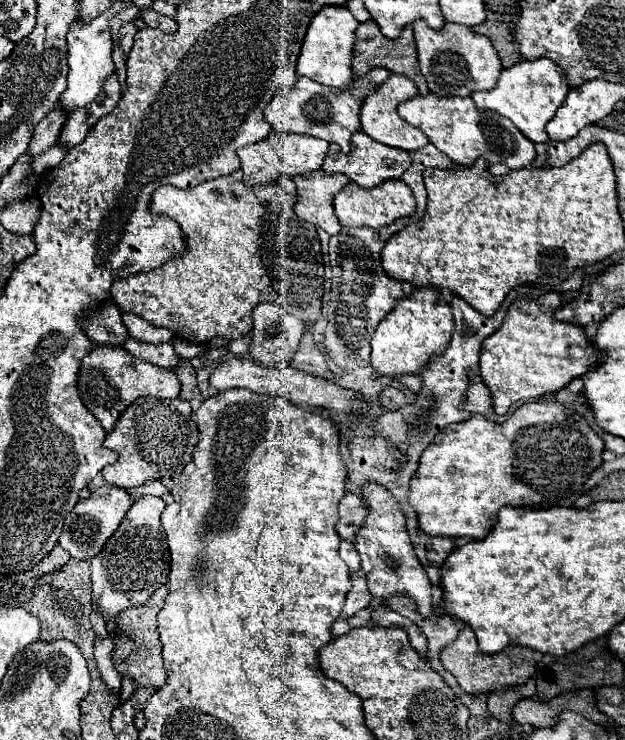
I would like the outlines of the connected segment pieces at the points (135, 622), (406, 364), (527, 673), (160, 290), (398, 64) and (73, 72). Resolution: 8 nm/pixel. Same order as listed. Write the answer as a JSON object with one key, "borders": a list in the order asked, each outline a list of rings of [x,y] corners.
{"borders":[[[[161,586],[143,606],[129,608],[127,612],[119,614],[113,622],[107,622],[107,628],[111,636],[117,642],[115,652],[115,666],[121,672],[121,676],[131,676],[139,686],[163,686],[165,680],[165,668],[163,668],[163,656],[161,656],[161,644],[159,644],[159,632],[157,632],[157,614],[163,608],[167,598],[167,588]]],[[[413,288],[411,294],[397,302],[399,304],[395,304],[395,308],[377,324],[371,338],[371,364],[377,374],[391,378],[417,374],[433,354],[439,354],[447,346],[453,326],[451,306],[441,298],[439,288]]],[[[463,628],[461,634],[457,636],[455,644],[449,644],[447,648],[443,648],[441,652],[441,664],[445,670],[449,670],[459,686],[477,696],[477,694],[491,694],[495,690],[501,690],[501,688],[515,688],[519,684],[525,684],[527,680],[531,680],[535,676],[535,670],[537,670],[537,662],[533,660],[533,650],[529,648],[509,648],[509,650],[503,650],[499,654],[483,654],[477,646],[477,638],[473,634],[471,628]]],[[[221,176],[207,180],[193,188],[161,186],[153,192],[151,212],[167,216],[179,224],[187,238],[187,250],[161,264],[157,270],[129,274],[111,284],[111,298],[121,312],[135,314],[153,326],[163,326],[193,344],[205,344],[211,338],[223,336],[229,340],[251,332],[251,310],[261,304],[279,304],[305,324],[311,324],[311,280],[325,280],[325,276],[311,276],[323,272],[323,258],[319,236],[313,224],[295,216],[295,196],[285,192],[279,184],[245,186],[241,180]]],[[[367,20],[367,22],[361,22],[359,28],[355,30],[355,48],[353,48],[353,74],[355,76],[365,76],[371,68],[375,66],[383,66],[395,74],[403,74],[407,78],[411,78],[415,82],[415,86],[419,88],[419,94],[425,96],[429,92],[427,84],[425,84],[425,78],[419,70],[419,64],[417,64],[417,50],[415,50],[415,40],[413,40],[413,28],[407,24],[403,30],[401,30],[401,36],[399,38],[385,38],[379,30],[379,26],[373,22],[373,20]]],[[[99,16],[85,24],[81,24],[81,22],[71,24],[71,28],[67,32],[67,64],[69,64],[67,90],[57,100],[57,106],[63,112],[71,114],[77,108],[85,108],[101,92],[103,82],[115,72],[115,64],[111,58],[111,46],[113,46],[113,40],[111,40],[105,16]]]]}

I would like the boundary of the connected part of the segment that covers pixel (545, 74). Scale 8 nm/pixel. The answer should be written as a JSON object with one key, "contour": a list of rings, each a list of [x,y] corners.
{"contour":[[[549,58],[539,60],[521,60],[509,68],[505,68],[497,80],[497,86],[487,92],[471,92],[471,98],[477,108],[495,110],[501,116],[509,118],[531,142],[549,142],[545,132],[547,122],[555,116],[557,108],[563,104],[569,92],[569,84],[565,80],[563,70]]]}

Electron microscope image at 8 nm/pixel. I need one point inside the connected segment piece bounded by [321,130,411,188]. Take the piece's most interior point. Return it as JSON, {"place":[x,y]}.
{"place":[369,163]}

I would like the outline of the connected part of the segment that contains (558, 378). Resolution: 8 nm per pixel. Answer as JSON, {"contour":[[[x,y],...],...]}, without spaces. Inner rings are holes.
{"contour":[[[555,292],[535,298],[521,296],[509,306],[499,330],[483,340],[479,370],[497,414],[507,414],[509,406],[519,400],[557,392],[597,364],[597,352],[583,334],[583,328],[555,320],[553,316],[553,310],[567,301],[565,295],[561,297]]]}

